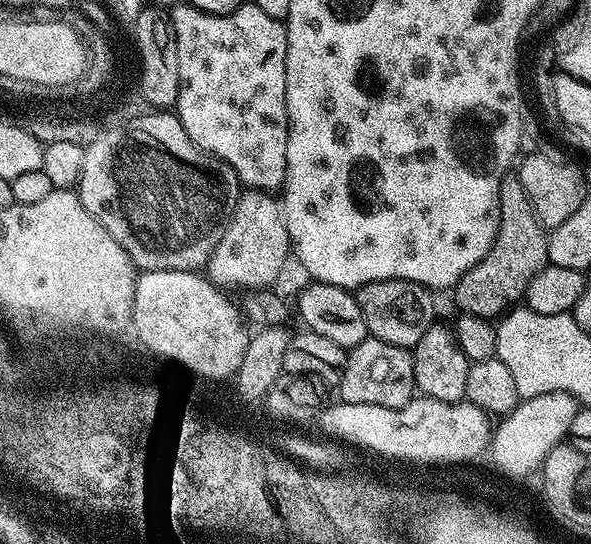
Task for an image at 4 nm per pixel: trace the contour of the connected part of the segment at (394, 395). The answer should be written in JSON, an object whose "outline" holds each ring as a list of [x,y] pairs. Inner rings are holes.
{"outline":[[[368,337],[361,345],[347,351],[347,363],[341,368],[338,380],[342,402],[353,405],[381,405],[385,409],[401,409],[416,398],[415,378],[413,377],[414,354],[406,347],[389,345]]]}

